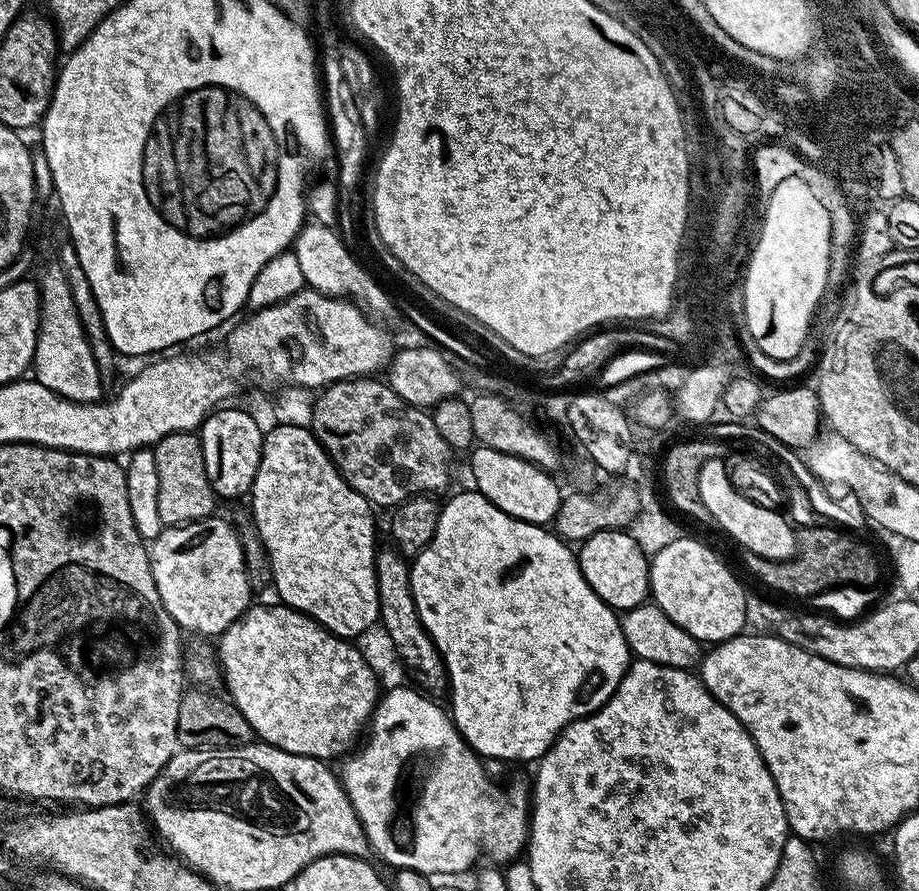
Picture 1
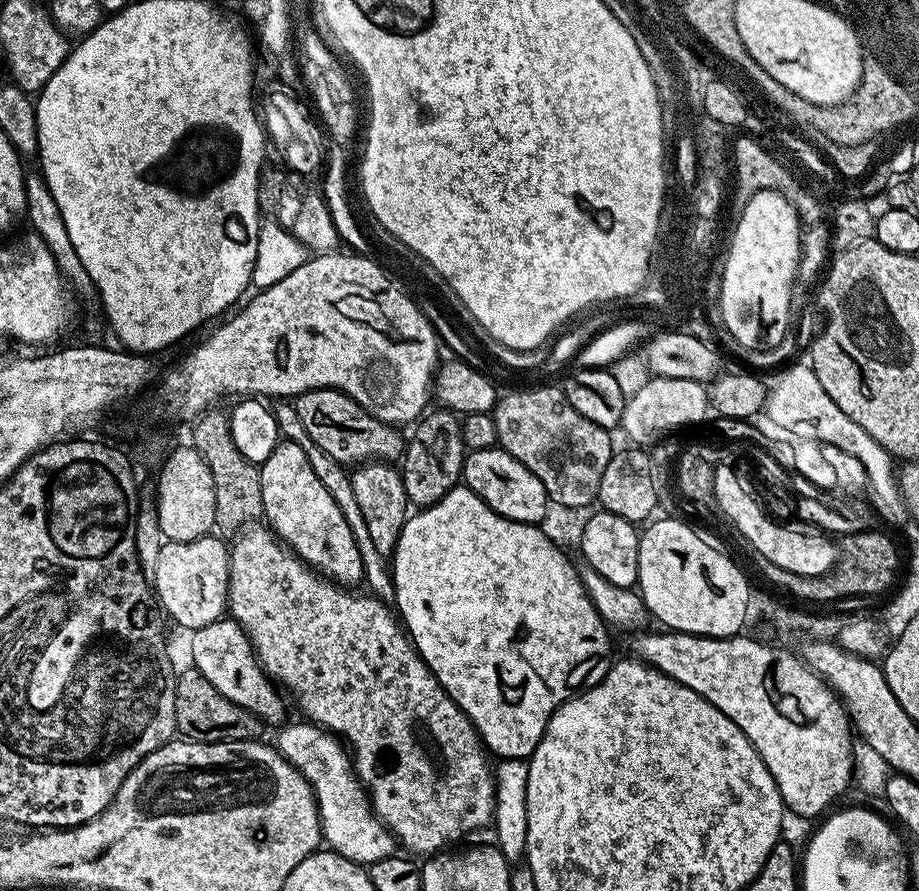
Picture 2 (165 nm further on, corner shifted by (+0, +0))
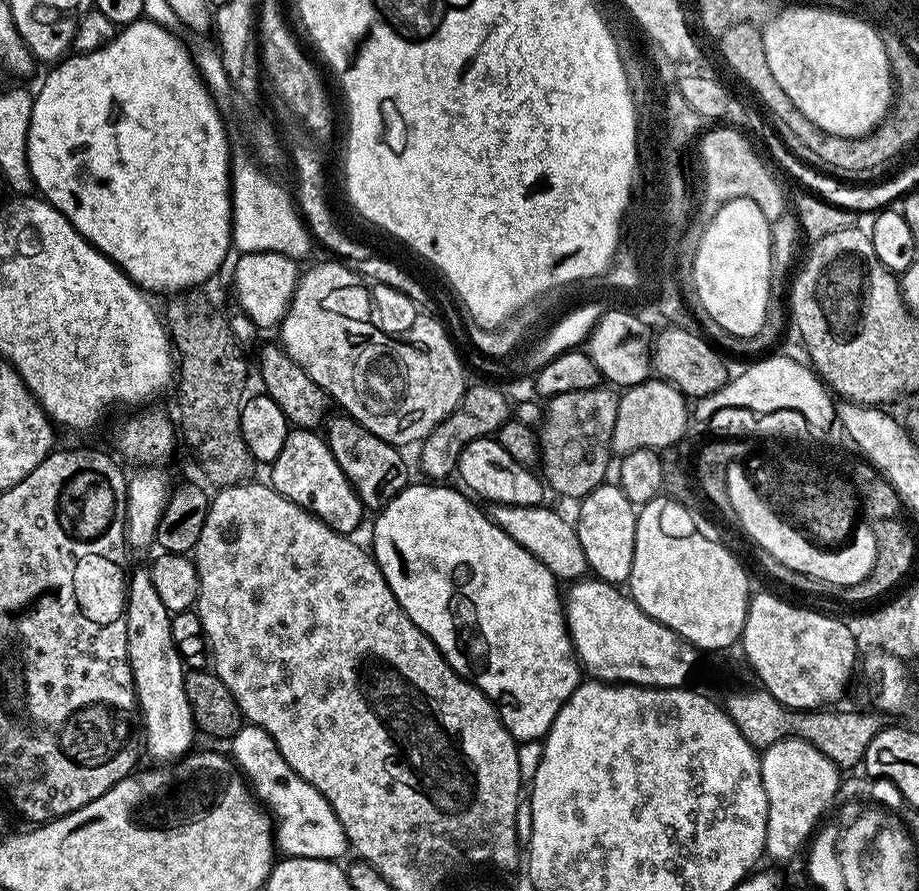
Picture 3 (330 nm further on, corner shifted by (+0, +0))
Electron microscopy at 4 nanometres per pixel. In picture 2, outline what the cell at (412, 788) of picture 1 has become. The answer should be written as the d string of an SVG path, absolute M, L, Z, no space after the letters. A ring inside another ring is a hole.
M285 723L274 739L274 747L307 778L308 785L312 787L312 795L320 808L323 843L342 858L353 860L361 866L393 855L397 851L398 841L373 812L368 793L356 776L344 741L314 723L299 723Z

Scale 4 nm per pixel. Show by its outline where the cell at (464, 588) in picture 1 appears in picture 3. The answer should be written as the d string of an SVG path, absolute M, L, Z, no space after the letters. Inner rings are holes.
M423 482L424 484L409 483L407 488L403 488L391 497L379 509L376 516L376 525L372 528L372 548L371 555L374 557L376 565L382 570L394 598L398 598L400 608L438 646L438 650L446 658L446 662L452 667L459 676L474 678L474 682L488 696L498 698L498 711L500 720L506 726L506 730L514 737L517 742L525 740L540 740L547 736L558 710L574 694L574 690L582 683L582 665L576 659L576 650L572 646L572 638L568 635L568 621L564 614L562 603L562 592L559 592L558 581L552 575L552 571L538 558L531 556L525 548L518 546L510 534L506 534L495 522L491 515L479 512L470 501L469 497L463 491L455 492L448 488L444 492L445 485L440 482Z

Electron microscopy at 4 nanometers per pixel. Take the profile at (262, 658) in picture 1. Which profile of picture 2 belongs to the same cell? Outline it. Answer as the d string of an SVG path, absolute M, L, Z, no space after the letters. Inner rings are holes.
M221 618L212 625L202 626L201 629L193 631L190 638L191 663L206 678L206 682L213 684L221 694L226 694L230 702L238 702L238 706L253 712L261 721L268 723L269 720L270 723L279 725L285 719L285 697L260 667L256 653L252 650L252 643L248 641L248 635L244 633L240 624L231 618Z

